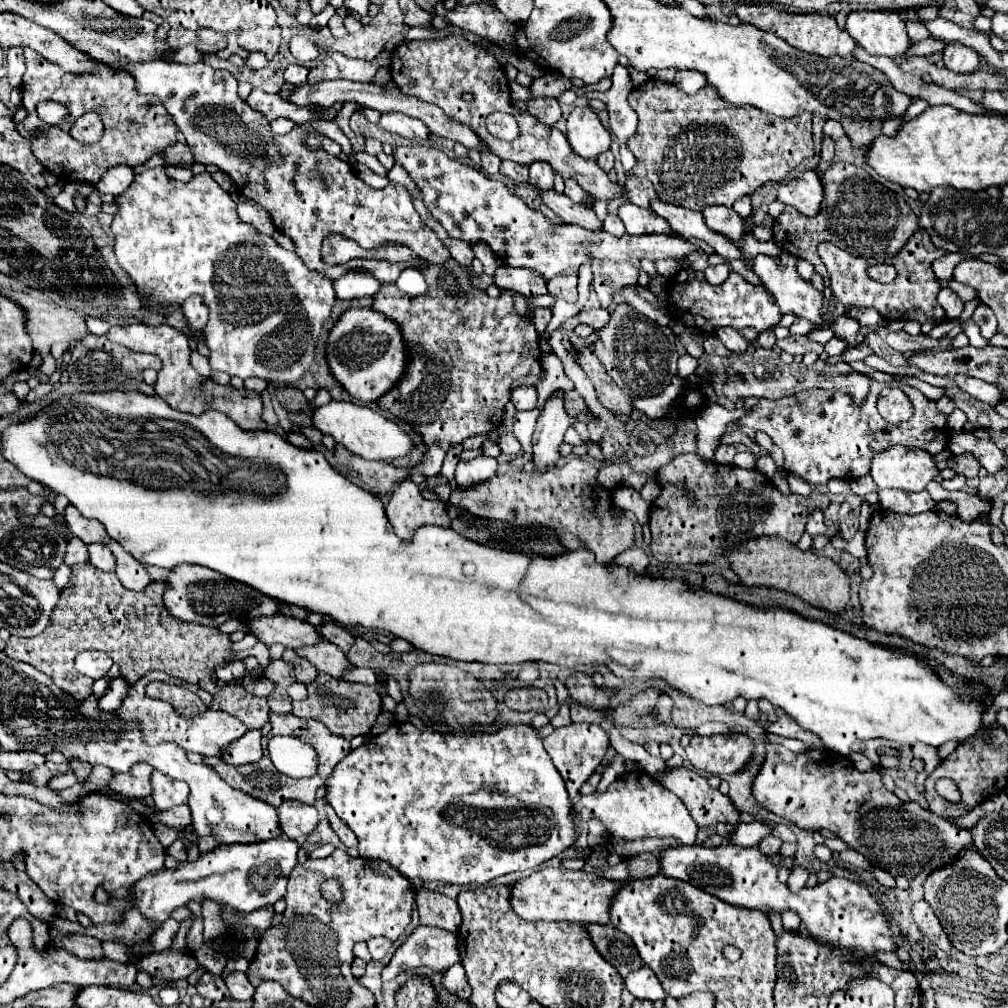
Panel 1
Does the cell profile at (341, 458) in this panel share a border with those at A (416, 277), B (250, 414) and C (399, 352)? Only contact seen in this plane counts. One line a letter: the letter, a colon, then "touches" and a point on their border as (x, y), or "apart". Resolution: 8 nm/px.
A: touches (411, 294)
B: apart
C: touches (406, 343)

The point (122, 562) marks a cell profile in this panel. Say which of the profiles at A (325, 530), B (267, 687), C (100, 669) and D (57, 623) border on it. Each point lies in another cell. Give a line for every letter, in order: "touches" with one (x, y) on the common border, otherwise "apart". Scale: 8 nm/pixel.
A: touches (133, 556)
B: apart
C: apart
D: touches (128, 588)

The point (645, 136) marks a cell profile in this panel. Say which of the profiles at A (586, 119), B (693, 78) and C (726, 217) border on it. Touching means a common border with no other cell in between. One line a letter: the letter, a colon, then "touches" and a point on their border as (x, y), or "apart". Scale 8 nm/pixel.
A: apart
B: touches (685, 91)
C: touches (717, 205)

